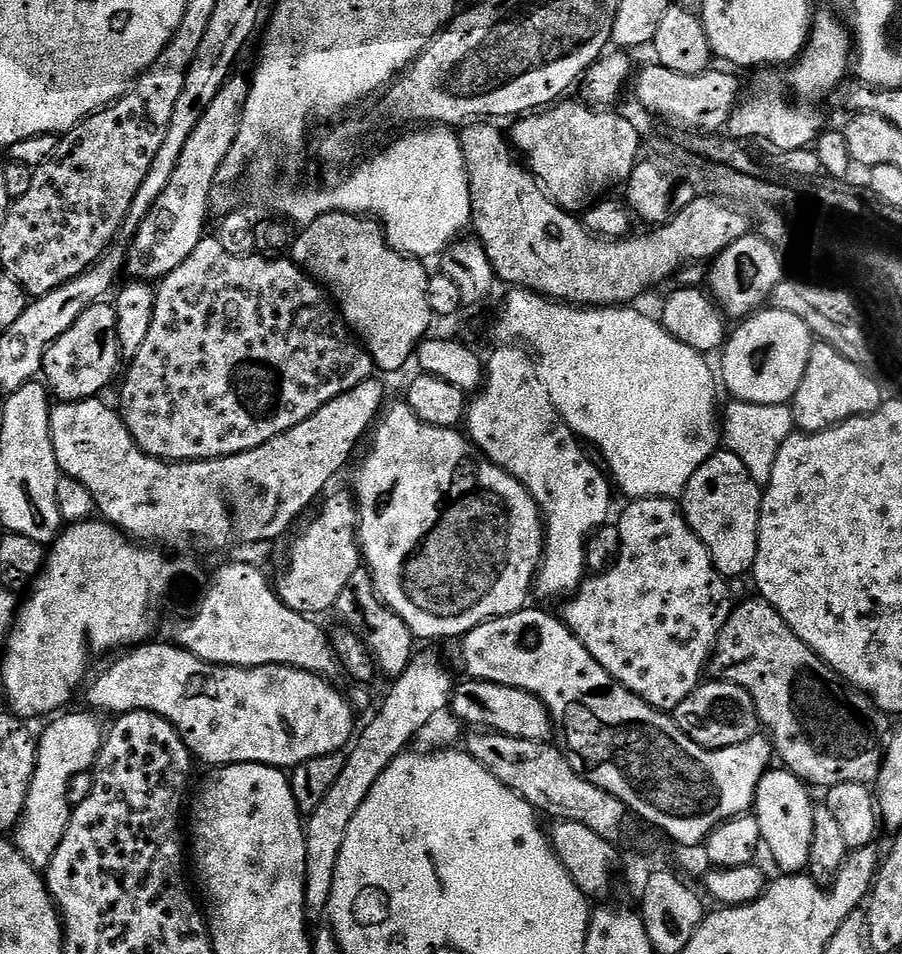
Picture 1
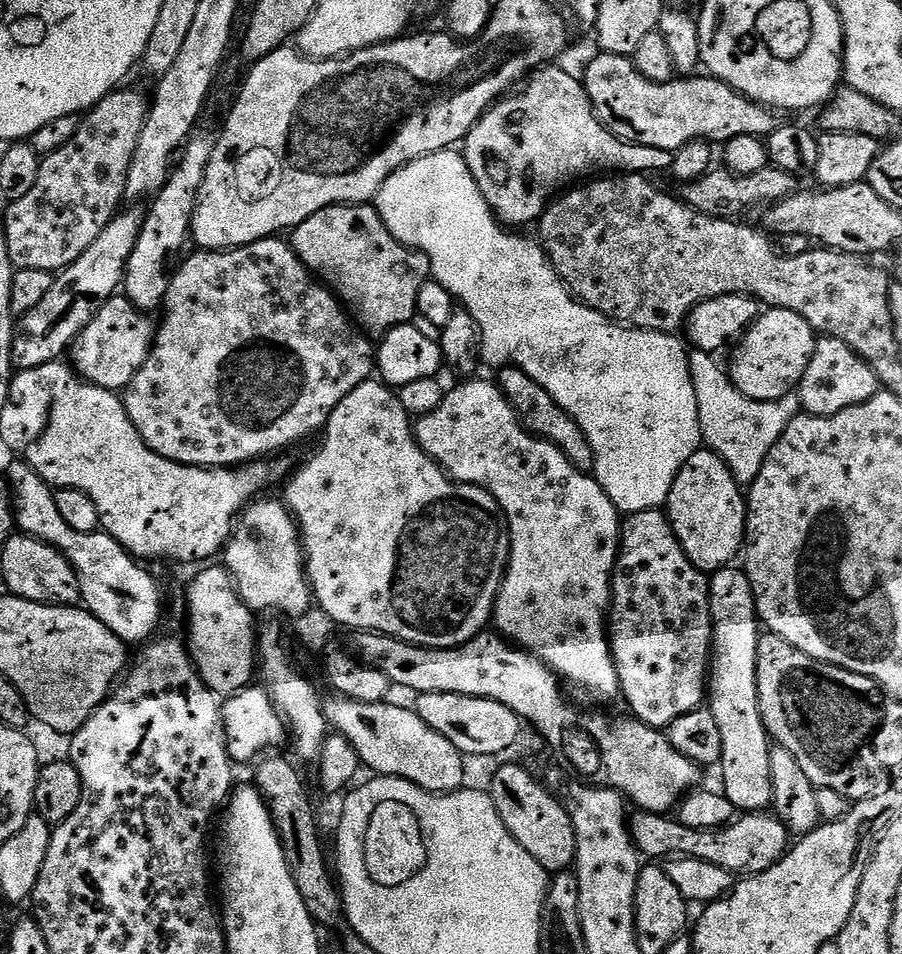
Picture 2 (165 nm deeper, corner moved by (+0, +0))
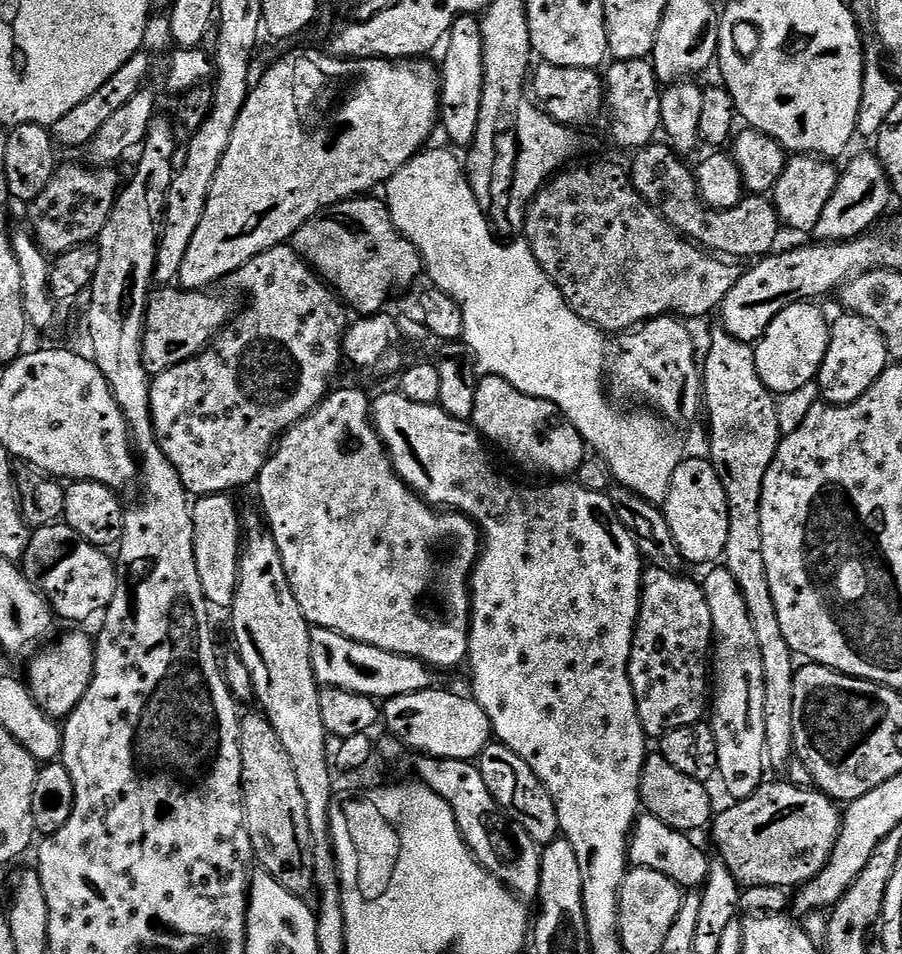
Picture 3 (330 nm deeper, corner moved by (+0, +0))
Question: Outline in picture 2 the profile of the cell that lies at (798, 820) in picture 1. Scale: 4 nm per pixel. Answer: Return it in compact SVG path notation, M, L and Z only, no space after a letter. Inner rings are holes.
M729 566L711 573L710 587L714 625L710 661L710 711L722 734L722 791L741 813L756 814L767 809L772 802L770 737L760 713L756 677L762 624L756 615L754 590L743 567Z

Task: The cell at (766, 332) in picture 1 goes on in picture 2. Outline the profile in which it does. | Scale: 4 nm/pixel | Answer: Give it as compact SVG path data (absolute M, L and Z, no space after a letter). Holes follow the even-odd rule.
M768 308L760 317L753 322L751 328L744 333L742 339L735 345L736 353L732 356L732 368L730 375L732 383L737 390L746 394L751 400L780 400L783 396L791 396L797 391L799 382L806 374L806 366L810 358L816 352L817 333L798 314L781 308Z

